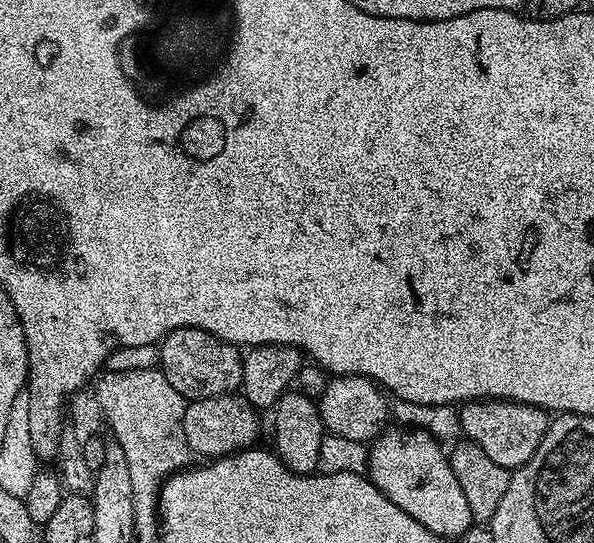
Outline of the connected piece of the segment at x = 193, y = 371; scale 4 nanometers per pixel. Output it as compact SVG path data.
M177 328L159 344L160 371L189 402L236 393L243 378L242 359L238 345L223 342L198 328Z

